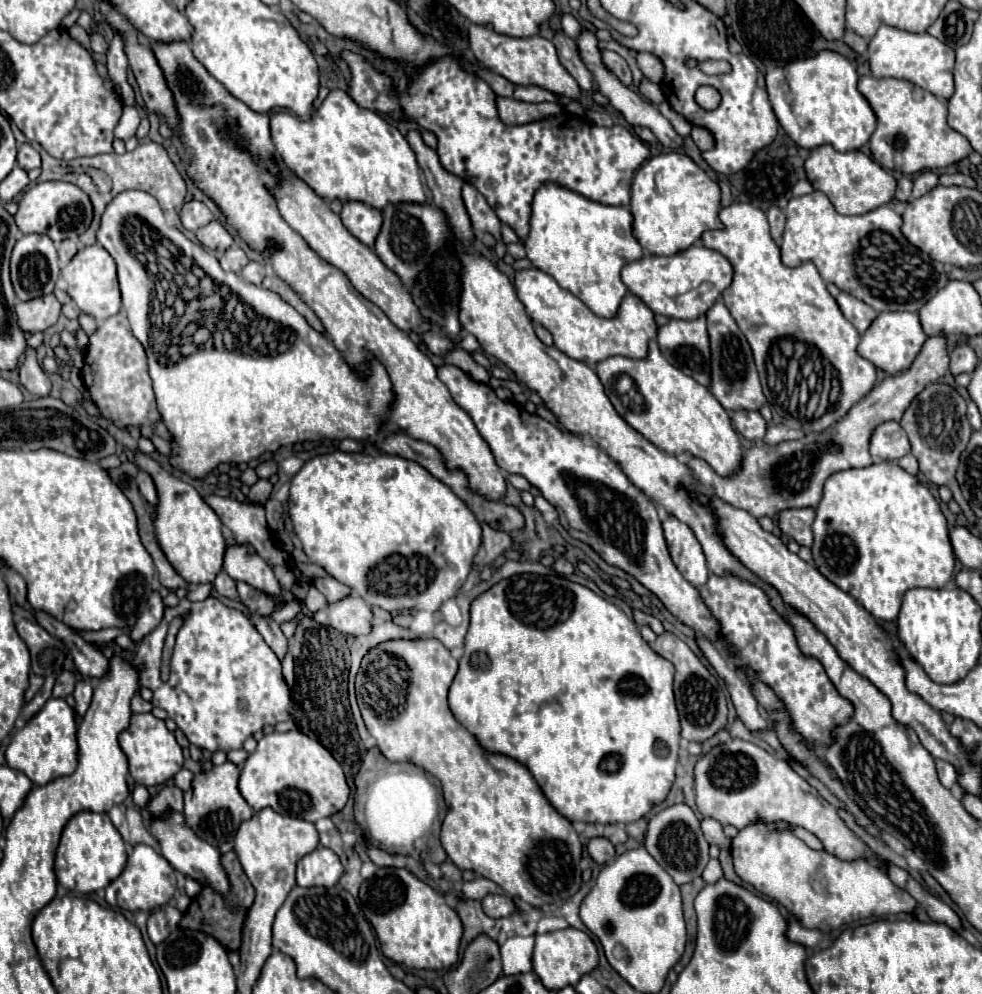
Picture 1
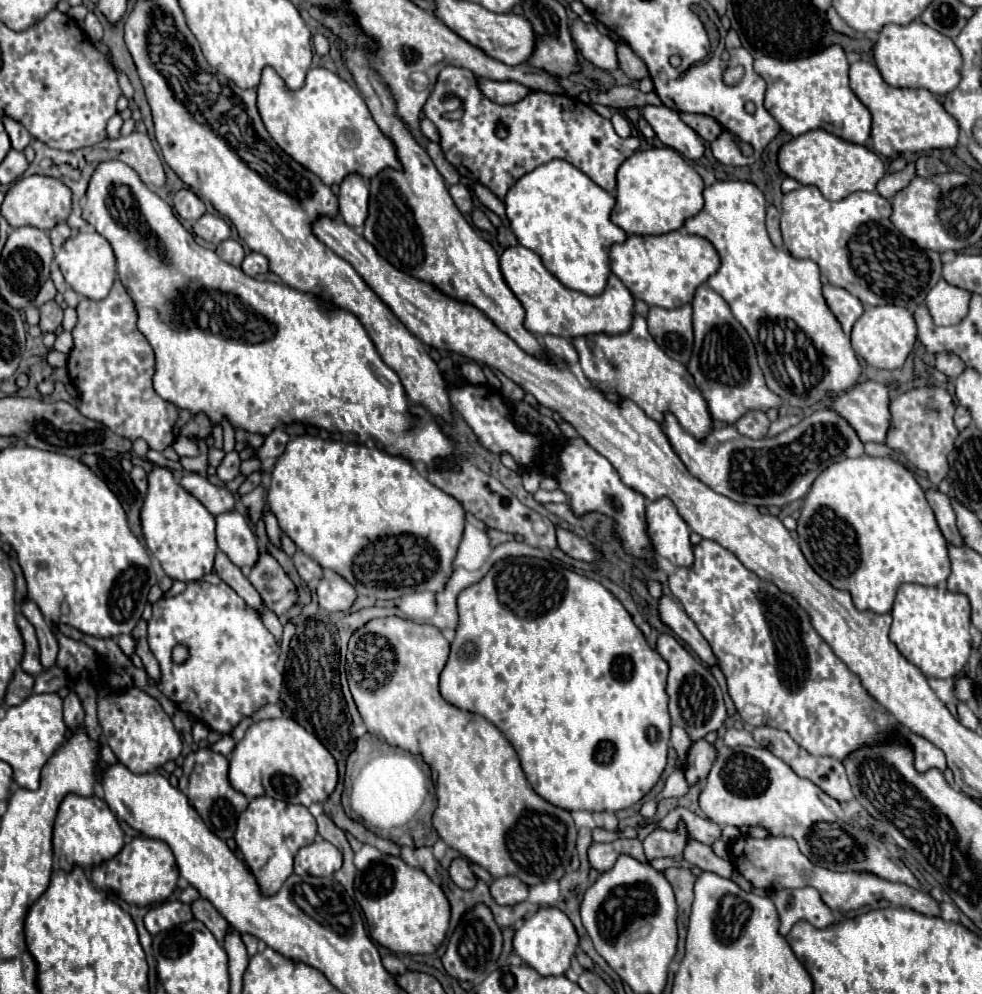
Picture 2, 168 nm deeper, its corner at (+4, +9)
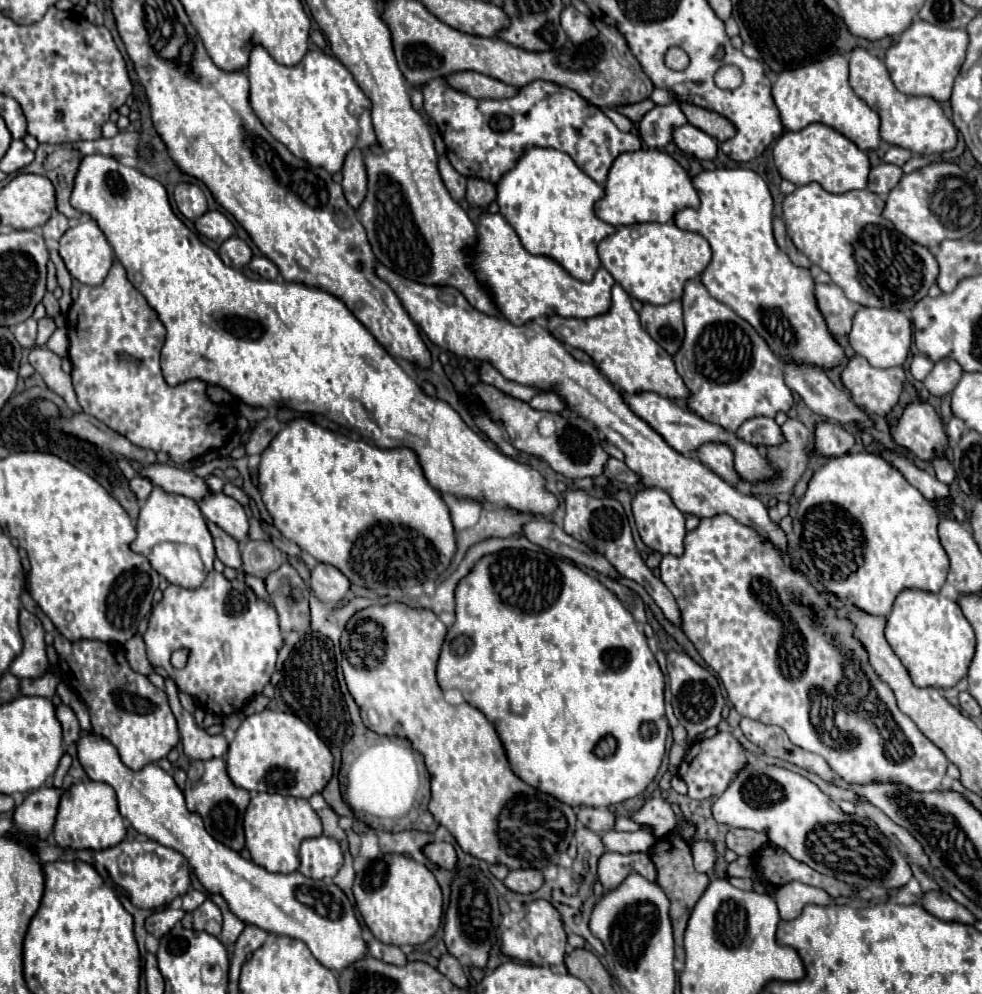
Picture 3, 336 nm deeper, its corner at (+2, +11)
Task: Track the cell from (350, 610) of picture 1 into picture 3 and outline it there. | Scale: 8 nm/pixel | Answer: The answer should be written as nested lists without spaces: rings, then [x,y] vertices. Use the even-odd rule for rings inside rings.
[[[319,563],[311,571],[311,589],[313,589],[313,593],[315,593],[315,597],[319,601],[323,601],[323,603],[339,603],[349,595],[351,583],[333,565]]]

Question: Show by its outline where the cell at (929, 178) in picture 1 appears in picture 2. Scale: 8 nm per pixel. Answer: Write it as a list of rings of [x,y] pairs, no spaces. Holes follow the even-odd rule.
[[[907,163],[907,167],[903,171],[885,173],[881,177],[881,181],[877,183],[877,191],[881,197],[891,199],[897,191],[901,191],[901,187],[907,187],[913,177],[915,177],[915,163]]]

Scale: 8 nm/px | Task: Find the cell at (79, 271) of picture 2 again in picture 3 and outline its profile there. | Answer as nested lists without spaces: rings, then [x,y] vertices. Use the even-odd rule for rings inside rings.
[[[93,219],[71,227],[59,239],[59,255],[71,277],[83,285],[101,285],[113,265],[113,249]]]

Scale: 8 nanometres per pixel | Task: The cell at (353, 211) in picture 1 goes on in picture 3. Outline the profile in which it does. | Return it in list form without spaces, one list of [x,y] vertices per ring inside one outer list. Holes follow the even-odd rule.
[[[353,149],[347,153],[341,173],[343,173],[341,185],[343,185],[345,199],[353,209],[359,209],[367,193],[367,173],[363,163],[363,153],[359,149]]]

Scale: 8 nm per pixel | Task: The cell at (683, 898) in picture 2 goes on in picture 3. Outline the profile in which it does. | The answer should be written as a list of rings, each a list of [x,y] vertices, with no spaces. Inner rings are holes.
[[[667,833],[663,837],[659,837],[653,845],[653,849],[649,851],[655,867],[657,867],[657,883],[663,887],[663,891],[667,893],[669,901],[671,901],[671,923],[673,923],[673,933],[675,933],[675,959],[685,961],[685,951],[683,951],[683,933],[685,933],[685,925],[687,919],[695,907],[695,903],[699,901],[701,893],[705,891],[709,877],[705,873],[697,873],[693,869],[693,857],[691,857],[691,849],[689,845],[681,839],[681,835],[677,833]]]

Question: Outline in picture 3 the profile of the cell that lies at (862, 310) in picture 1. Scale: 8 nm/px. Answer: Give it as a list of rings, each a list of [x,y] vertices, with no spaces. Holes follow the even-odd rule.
[[[817,283],[815,285],[815,297],[817,297],[819,311],[823,313],[823,317],[827,321],[829,331],[835,337],[849,335],[853,315],[861,309],[861,305],[849,301],[843,295],[843,291],[833,283]]]

